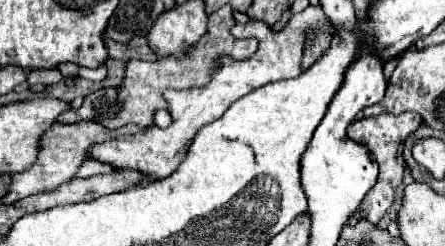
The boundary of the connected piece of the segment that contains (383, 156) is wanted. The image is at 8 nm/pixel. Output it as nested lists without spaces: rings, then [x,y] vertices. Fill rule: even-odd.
[[[404,112],[400,116],[380,114],[380,116],[374,116],[374,118],[360,118],[360,120],[356,120],[348,126],[348,138],[358,142],[358,144],[364,144],[376,156],[376,160],[380,164],[378,182],[364,196],[364,200],[360,204],[360,212],[364,212],[364,220],[368,220],[374,226],[378,226],[378,222],[382,220],[386,210],[394,204],[396,188],[402,184],[402,178],[404,178],[406,164],[404,164],[404,156],[402,156],[402,136],[410,136],[412,132],[418,130],[420,124],[422,124],[422,118],[418,118],[418,114]]]

